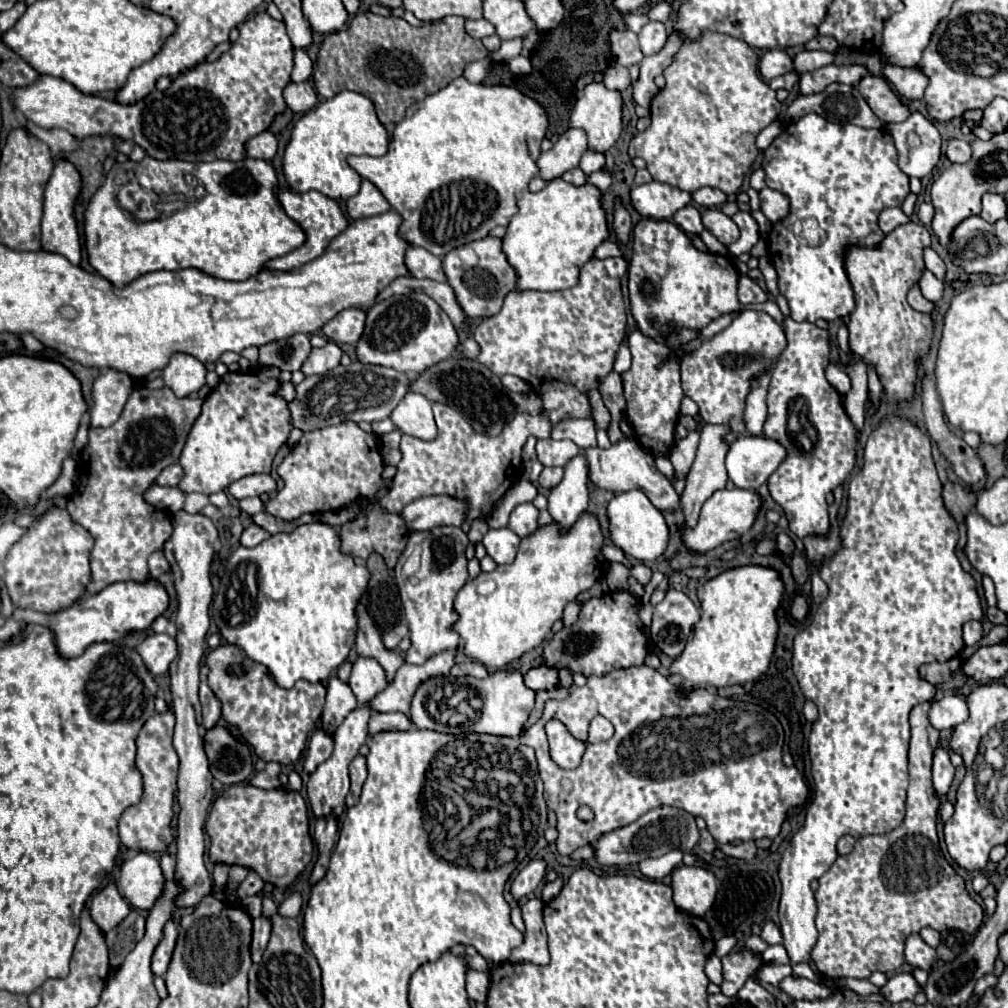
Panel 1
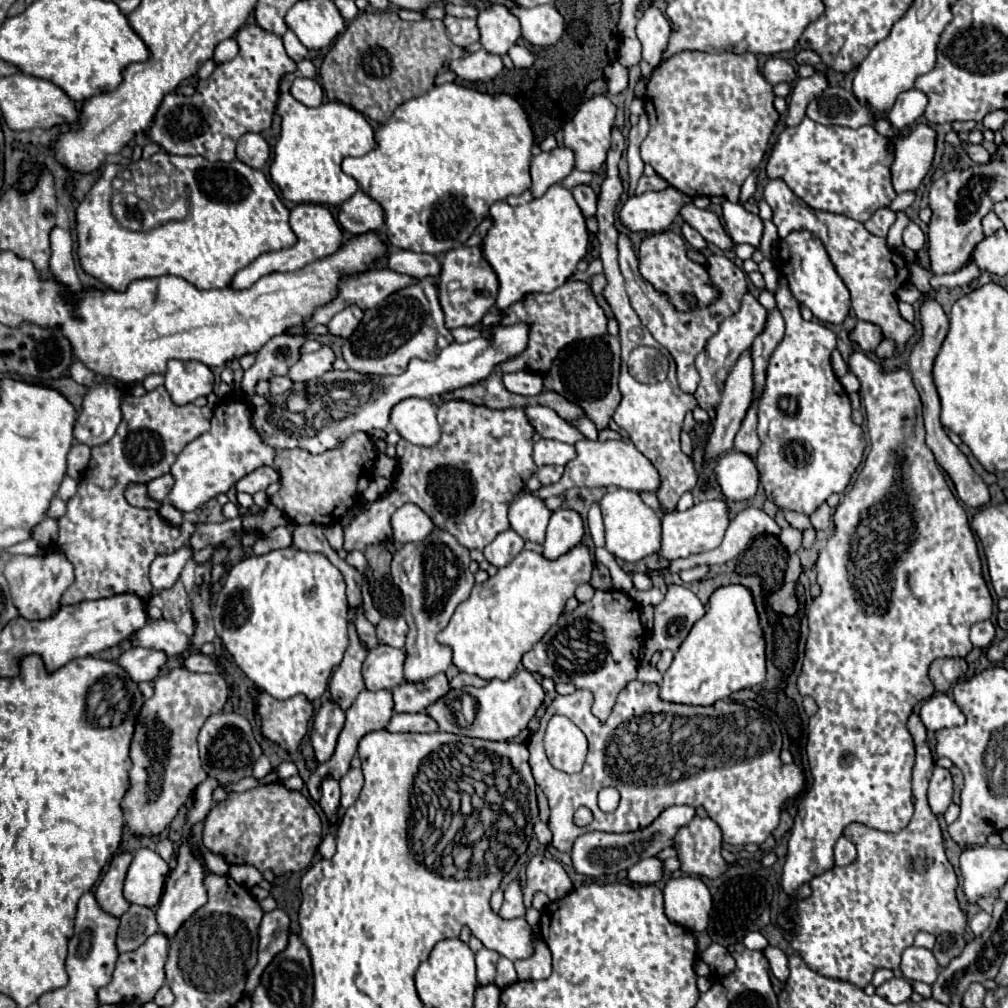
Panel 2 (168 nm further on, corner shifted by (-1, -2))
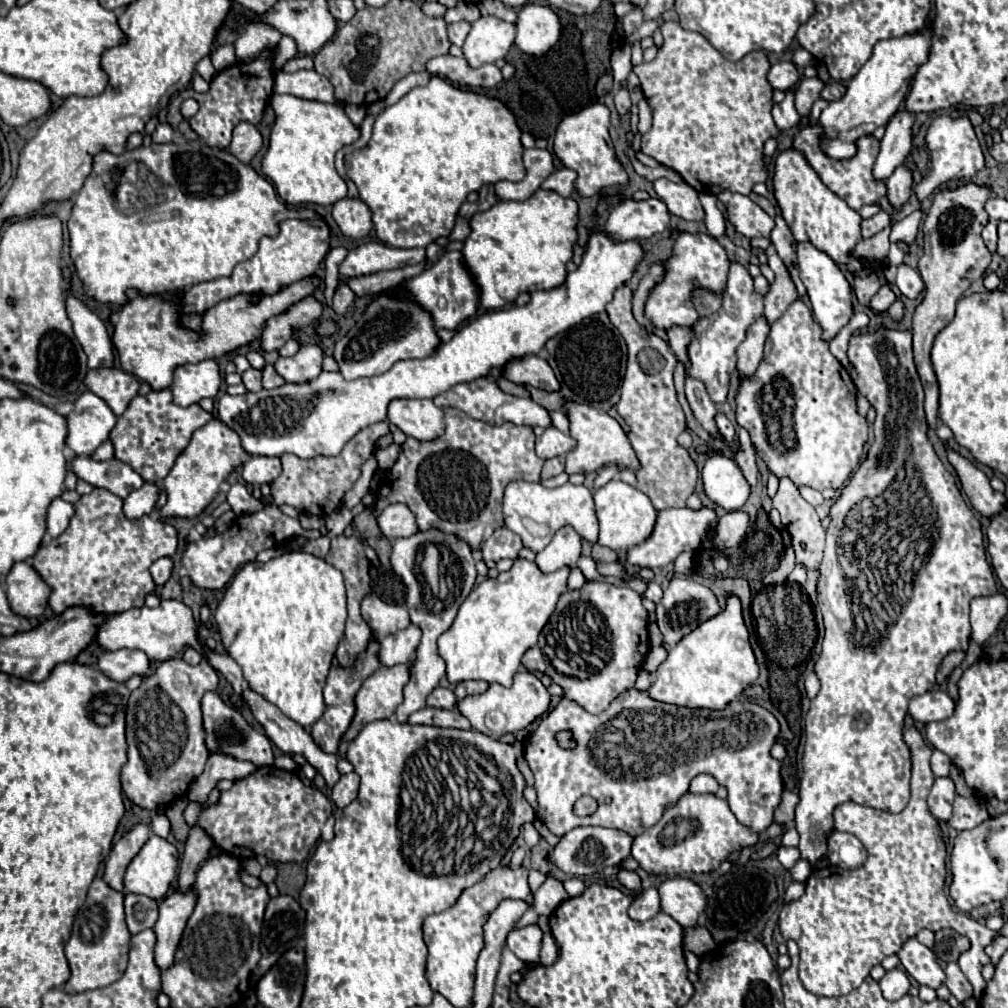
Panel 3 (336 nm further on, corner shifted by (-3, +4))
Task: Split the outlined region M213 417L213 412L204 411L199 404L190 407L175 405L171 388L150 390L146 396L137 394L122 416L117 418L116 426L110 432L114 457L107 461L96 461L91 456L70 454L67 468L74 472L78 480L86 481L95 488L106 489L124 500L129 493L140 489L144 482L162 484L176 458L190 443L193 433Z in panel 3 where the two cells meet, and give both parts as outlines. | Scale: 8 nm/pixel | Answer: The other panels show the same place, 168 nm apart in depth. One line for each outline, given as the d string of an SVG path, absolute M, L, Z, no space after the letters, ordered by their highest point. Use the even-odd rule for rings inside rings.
M171 388L162 391L150 390L146 396L137 394L122 416L117 418L116 426L110 432L114 457L130 465L144 478L144 482L162 484L176 458L190 443L193 433L204 427L213 417L213 412L204 411L199 404L190 407L175 405Z
M70 454L67 468L74 472L78 480L86 481L95 488L106 489L123 500L129 493L144 485L144 478L116 457L96 461L91 456Z

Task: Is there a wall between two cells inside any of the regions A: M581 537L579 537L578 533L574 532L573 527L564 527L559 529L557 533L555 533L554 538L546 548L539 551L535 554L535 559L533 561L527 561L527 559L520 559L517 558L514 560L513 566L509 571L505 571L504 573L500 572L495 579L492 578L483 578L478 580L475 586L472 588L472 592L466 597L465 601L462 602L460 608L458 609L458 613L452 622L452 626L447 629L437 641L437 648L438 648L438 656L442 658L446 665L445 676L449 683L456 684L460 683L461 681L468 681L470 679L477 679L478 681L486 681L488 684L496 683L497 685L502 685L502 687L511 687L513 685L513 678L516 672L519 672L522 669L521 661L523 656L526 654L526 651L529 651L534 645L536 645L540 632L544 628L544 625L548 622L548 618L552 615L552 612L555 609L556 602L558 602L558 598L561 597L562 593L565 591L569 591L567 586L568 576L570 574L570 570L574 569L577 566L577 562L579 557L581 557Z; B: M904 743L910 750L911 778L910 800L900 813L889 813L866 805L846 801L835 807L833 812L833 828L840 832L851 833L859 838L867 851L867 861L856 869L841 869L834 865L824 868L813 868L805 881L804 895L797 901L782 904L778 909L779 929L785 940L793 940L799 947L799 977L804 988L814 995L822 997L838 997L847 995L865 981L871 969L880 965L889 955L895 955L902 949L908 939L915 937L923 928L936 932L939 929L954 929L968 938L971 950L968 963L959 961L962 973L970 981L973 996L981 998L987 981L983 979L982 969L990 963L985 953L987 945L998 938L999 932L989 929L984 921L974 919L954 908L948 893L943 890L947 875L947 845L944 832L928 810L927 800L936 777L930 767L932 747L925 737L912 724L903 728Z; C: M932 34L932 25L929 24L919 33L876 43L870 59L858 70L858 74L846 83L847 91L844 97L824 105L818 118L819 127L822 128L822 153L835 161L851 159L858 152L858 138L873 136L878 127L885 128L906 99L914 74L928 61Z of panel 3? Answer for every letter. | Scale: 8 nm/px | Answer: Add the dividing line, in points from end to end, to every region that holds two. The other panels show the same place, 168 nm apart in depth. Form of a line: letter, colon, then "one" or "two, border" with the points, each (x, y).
A: two, border (534, 560), (541, 572), (548, 573), (564, 566), (570, 569)
B: one
C: one

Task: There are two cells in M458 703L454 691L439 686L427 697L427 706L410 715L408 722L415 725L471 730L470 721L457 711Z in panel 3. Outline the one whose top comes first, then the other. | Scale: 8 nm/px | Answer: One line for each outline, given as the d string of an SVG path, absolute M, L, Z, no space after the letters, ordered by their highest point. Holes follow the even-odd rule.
M440 686L427 697L427 706L437 709L457 710L458 703L454 691Z
M424 707L410 715L408 722L415 725L452 727L453 729L471 730L470 721L457 710Z

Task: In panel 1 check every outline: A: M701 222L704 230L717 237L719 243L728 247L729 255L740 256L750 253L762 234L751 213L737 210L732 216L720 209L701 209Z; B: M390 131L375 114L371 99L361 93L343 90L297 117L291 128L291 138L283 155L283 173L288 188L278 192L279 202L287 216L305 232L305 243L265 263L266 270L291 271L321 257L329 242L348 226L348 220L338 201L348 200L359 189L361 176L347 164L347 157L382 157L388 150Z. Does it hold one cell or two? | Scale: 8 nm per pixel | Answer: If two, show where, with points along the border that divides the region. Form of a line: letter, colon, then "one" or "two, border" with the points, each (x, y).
A: two, border (731, 216), (730, 219), (738, 229), (739, 234), (727, 246)
B: two, border (289, 189), (296, 192), (312, 189), (318, 190), (337, 202)

